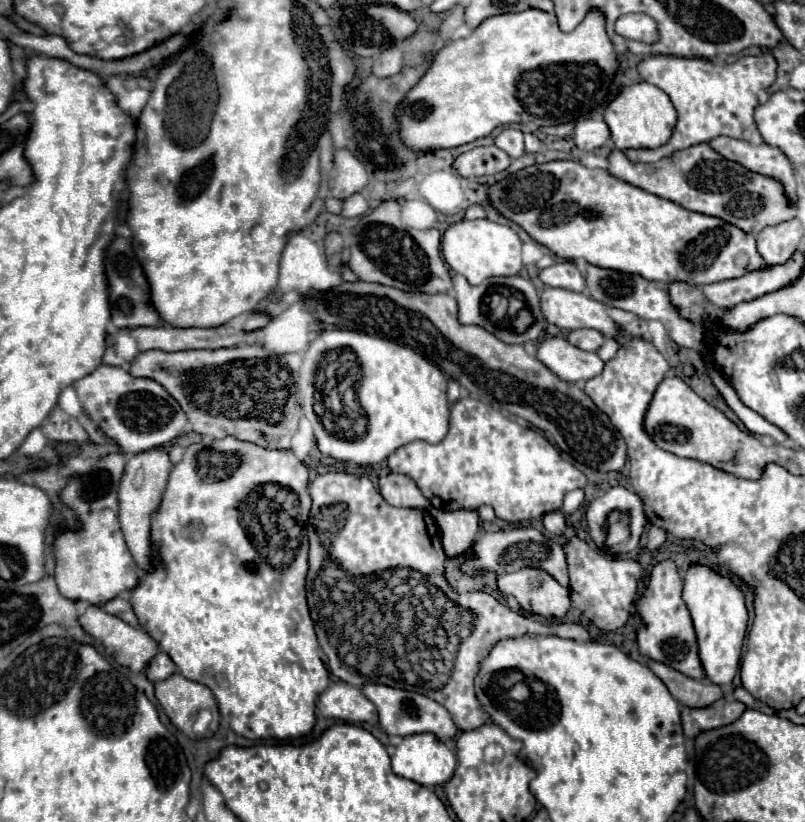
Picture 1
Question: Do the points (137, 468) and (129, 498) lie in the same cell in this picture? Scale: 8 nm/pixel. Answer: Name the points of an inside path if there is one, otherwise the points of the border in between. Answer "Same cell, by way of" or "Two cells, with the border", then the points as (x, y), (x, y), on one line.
Same cell, by way of (127, 482)

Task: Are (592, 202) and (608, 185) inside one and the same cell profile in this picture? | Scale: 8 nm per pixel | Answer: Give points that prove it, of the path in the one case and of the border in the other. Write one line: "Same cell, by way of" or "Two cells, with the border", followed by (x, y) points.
Same cell, by way of (601, 195)

